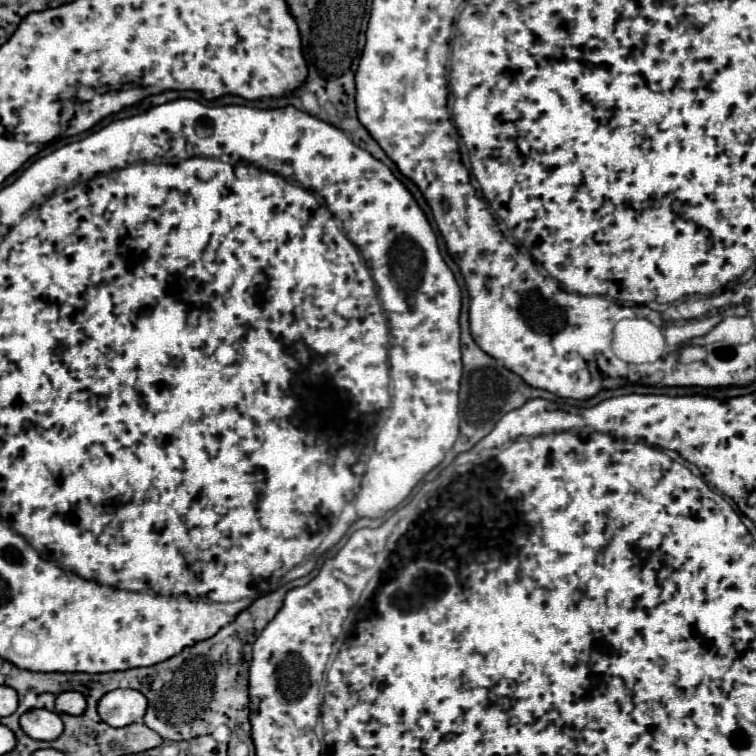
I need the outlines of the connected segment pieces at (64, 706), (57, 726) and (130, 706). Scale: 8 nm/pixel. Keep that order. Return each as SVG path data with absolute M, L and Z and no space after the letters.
M64 691L56 695L56 711L68 715L80 715L86 709L86 699L78 691Z
M32 709L26 711L20 717L20 725L24 729L24 733L32 739L42 739L42 741L52 741L58 739L64 725L58 713L48 711L48 709Z
M114 689L98 701L98 715L112 727L126 727L146 713L146 697L134 689Z

